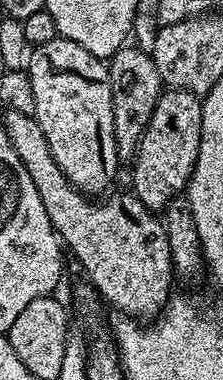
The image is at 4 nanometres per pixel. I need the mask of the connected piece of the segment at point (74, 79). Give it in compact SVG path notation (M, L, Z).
M59 37L29 52L28 74L36 96L34 120L44 129L48 149L52 149L64 177L87 197L109 192L120 164L112 133L112 85L107 64L76 41Z

